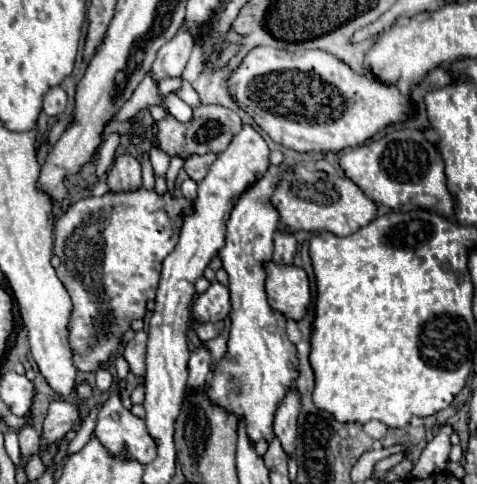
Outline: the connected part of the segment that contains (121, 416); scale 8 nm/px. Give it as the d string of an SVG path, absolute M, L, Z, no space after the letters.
M116 387L114 394L104 402L102 410L98 412L92 436L100 440L100 444L108 450L108 454L112 458L138 460L140 464L150 464L156 458L156 440L152 440L152 436L148 436L148 432L144 428L144 420L136 418L130 410L126 410L122 406L118 387Z

